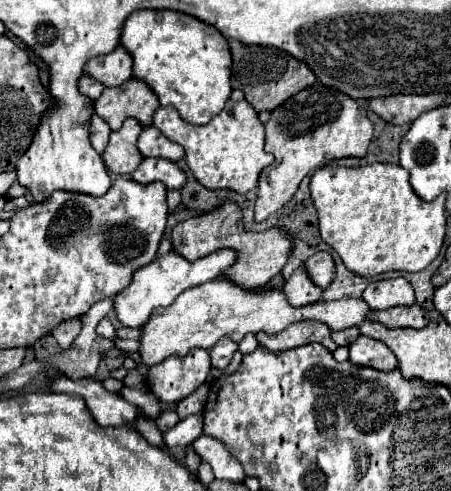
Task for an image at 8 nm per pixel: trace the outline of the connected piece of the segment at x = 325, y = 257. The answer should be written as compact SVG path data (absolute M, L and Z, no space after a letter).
M317 252L317 254L313 254L303 266L309 272L311 280L321 290L325 290L333 282L333 278L335 278L335 262L333 262L333 258L331 258L329 252Z

